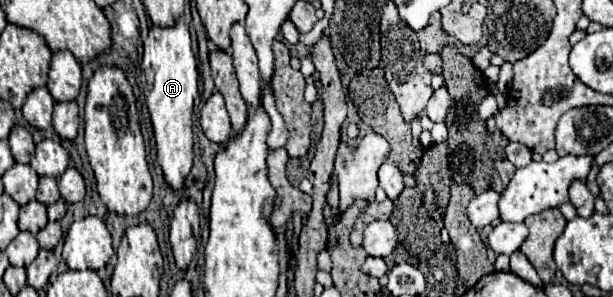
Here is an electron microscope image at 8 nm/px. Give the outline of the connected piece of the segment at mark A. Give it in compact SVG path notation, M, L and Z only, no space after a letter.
M183 18L173 28L151 26L143 41L144 52L141 68L145 74L145 102L152 122L157 160L163 170L165 182L171 190L181 190L193 166L193 100L197 96L197 60L191 48L189 28Z

